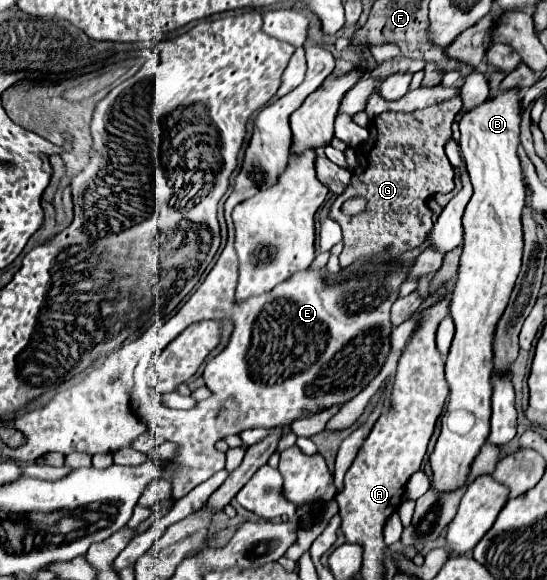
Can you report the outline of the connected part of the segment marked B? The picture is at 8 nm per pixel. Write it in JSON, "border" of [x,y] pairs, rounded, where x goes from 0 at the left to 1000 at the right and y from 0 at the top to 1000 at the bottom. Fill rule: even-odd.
{"border":[[[932,153],[921,160],[910,160],[907,167],[885,174],[878,184],[867,184],[856,198],[845,202],[837,212],[841,219],[841,260],[852,278],[852,291],[859,298],[859,312],[867,322],[867,333],[852,353],[848,364],[848,433],[841,440],[837,457],[837,478],[834,491],[826,495],[823,509],[823,547],[834,560],[834,578],[826,584],[826,598],[815,619],[815,657],[823,664],[823,684],[815,712],[808,716],[808,747],[797,760],[797,778],[786,784],[786,840],[797,850],[823,850],[848,836],[856,836],[859,826],[859,798],[874,784],[878,771],[888,764],[896,747],[896,684],[899,684],[899,584],[910,550],[918,547],[932,505],[940,498],[940,484],[951,471],[954,457],[954,384],[951,371],[958,360],[958,316],[954,316],[954,291],[943,267],[947,247],[951,247],[951,171],[954,160],[947,153]]]}

